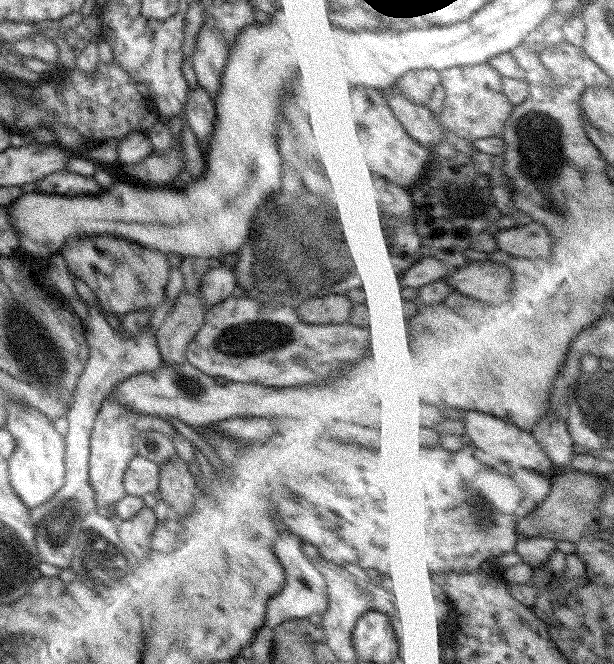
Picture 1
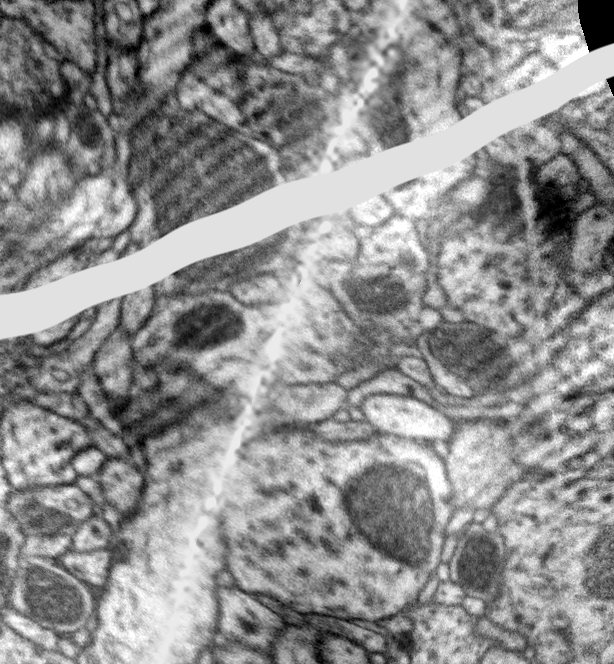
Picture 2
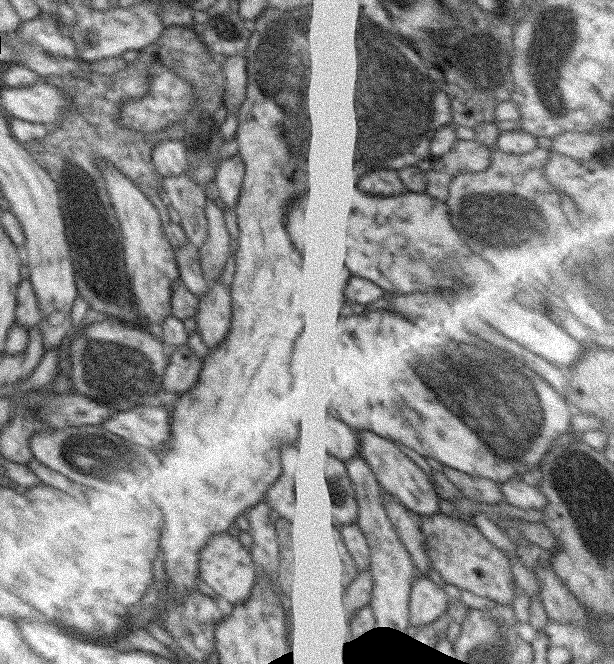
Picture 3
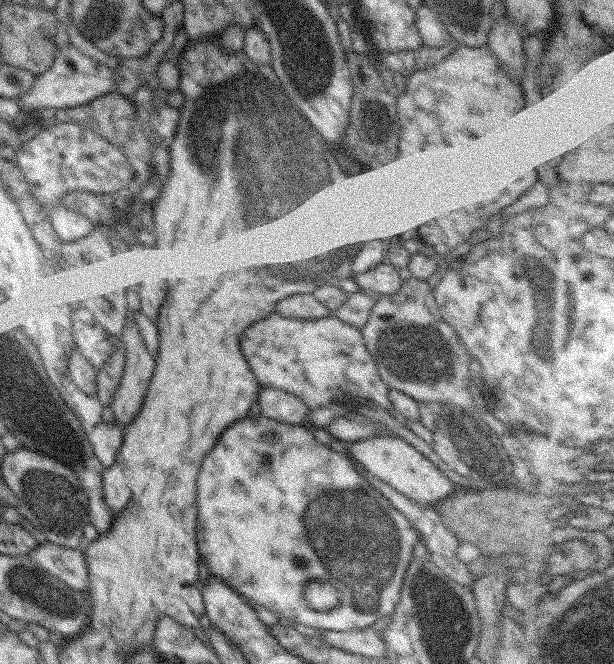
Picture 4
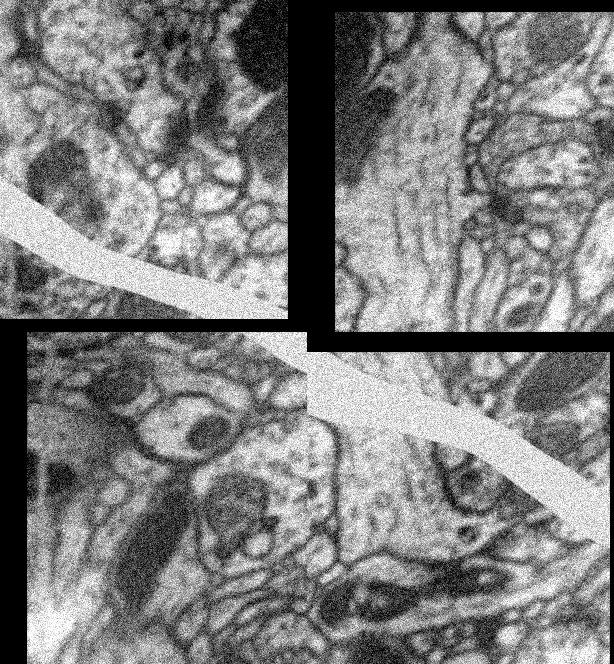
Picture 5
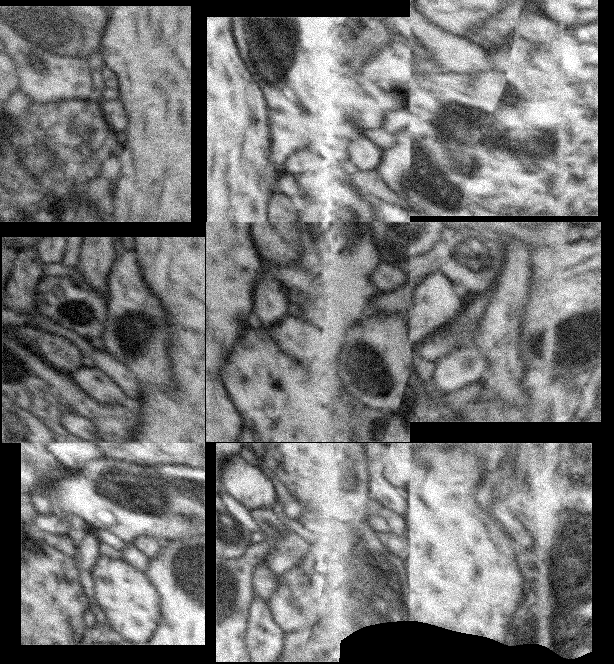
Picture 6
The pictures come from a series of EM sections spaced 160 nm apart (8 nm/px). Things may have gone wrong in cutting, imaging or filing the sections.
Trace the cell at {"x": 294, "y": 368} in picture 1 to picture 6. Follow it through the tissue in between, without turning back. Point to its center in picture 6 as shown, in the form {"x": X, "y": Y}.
{"x": 270, "y": 301}

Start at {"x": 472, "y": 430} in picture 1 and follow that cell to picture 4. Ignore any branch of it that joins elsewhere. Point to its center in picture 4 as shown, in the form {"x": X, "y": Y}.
{"x": 405, "y": 469}

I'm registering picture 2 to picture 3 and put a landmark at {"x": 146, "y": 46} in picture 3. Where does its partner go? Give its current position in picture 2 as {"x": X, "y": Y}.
{"x": 19, "y": 165}

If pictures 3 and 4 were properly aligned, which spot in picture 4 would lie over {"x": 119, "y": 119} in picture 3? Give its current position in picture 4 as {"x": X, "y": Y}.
{"x": 26, "y": 178}

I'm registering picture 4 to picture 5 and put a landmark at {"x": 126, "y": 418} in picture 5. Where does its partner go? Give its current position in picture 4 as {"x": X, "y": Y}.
{"x": 466, "y": 485}

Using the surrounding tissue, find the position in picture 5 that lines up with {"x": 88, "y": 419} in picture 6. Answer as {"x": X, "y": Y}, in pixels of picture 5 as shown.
{"x": 460, "y": 477}

